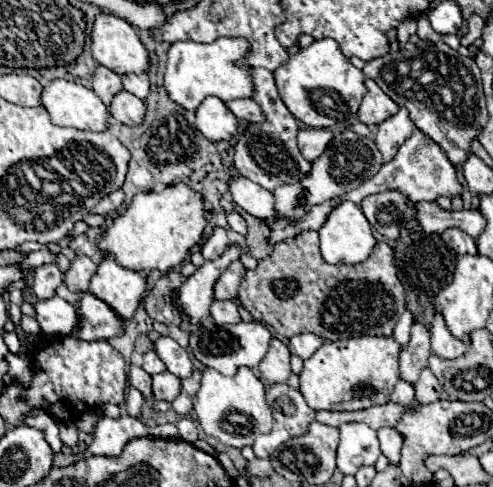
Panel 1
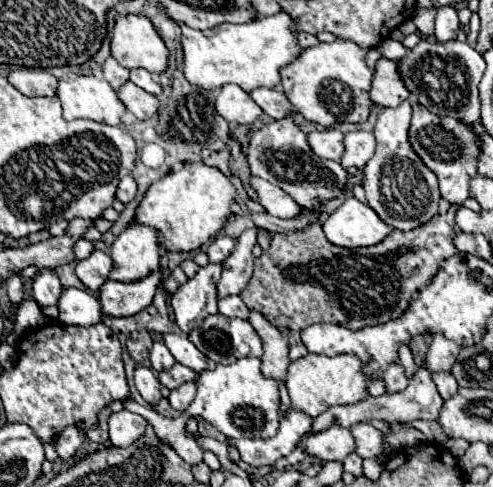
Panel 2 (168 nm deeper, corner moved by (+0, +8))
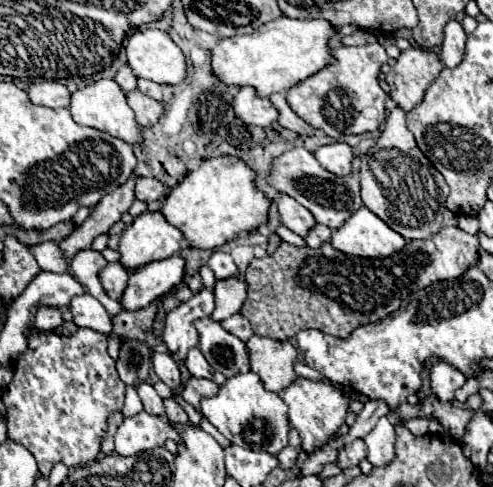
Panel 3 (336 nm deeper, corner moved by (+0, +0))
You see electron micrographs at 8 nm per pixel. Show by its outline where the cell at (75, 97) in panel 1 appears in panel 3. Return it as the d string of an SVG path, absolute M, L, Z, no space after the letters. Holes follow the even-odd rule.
M98 80L94 84L88 84L82 90L76 90L72 94L70 114L72 114L74 122L78 122L82 126L90 126L90 128L108 132L128 144L142 144L142 134L140 134L140 128L134 120L134 112L126 102L126 94L122 92L122 88L114 80Z

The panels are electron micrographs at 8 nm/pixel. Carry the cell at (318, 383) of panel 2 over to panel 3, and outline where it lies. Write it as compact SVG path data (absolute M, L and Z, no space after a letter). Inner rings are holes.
M296 378L286 390L280 392L280 398L288 404L288 422L292 428L298 430L302 450L308 454L314 452L316 448L322 448L326 440L336 436L338 428L344 424L350 402L348 396L342 390L336 390L332 384L312 382L306 378Z

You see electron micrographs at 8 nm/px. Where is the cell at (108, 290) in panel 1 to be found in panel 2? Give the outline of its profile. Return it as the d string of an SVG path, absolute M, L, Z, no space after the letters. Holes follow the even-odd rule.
M136 222L128 224L128 228L110 246L110 258L112 258L112 264L114 264L112 272L108 274L110 280L124 282L124 284L130 284L132 280L142 280L152 270L158 270L160 246L158 246L158 240L156 240L156 232L152 228L140 226Z

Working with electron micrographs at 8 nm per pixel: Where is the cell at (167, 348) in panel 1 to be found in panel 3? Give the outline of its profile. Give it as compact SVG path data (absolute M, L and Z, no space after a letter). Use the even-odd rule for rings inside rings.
M192 348L190 352L188 352L188 358L186 358L186 368L190 370L190 374L194 376L194 378L212 378L214 376L214 370L212 370L212 366L206 362L206 358L204 358L204 354L200 352L200 348Z

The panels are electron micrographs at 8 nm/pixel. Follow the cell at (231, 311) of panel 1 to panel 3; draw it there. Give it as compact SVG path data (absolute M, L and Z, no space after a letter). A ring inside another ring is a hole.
M234 314L234 316L226 318L226 320L222 320L220 324L222 324L224 330L232 332L236 338L240 338L240 340L244 340L244 342L252 336L252 328L250 328L248 320L246 320L244 316L240 316L240 314Z

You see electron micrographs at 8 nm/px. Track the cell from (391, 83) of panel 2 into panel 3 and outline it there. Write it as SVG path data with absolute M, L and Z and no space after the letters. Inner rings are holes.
M408 48L400 54L396 66L386 74L386 82L390 84L390 98L402 106L406 112L412 110L424 98L428 86L436 80L444 62L432 50L424 48Z

